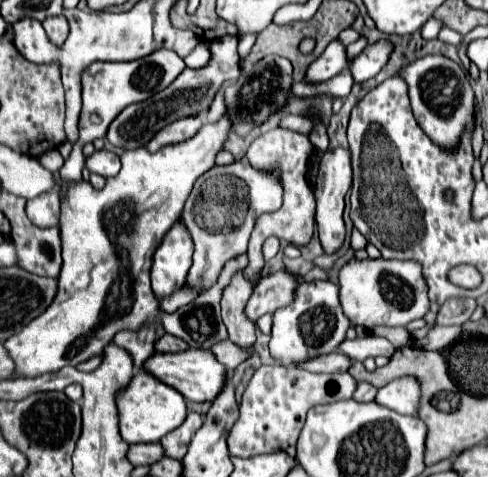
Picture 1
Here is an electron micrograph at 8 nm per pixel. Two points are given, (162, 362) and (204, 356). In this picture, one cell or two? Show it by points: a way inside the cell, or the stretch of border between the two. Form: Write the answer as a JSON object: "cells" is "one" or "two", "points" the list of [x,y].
{"cells":"one","points":[[165,366],[191,365]]}

